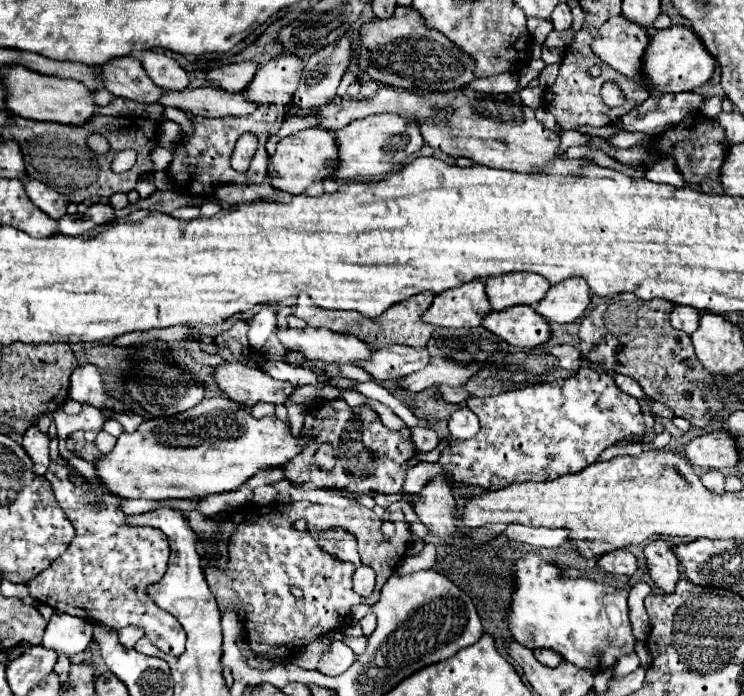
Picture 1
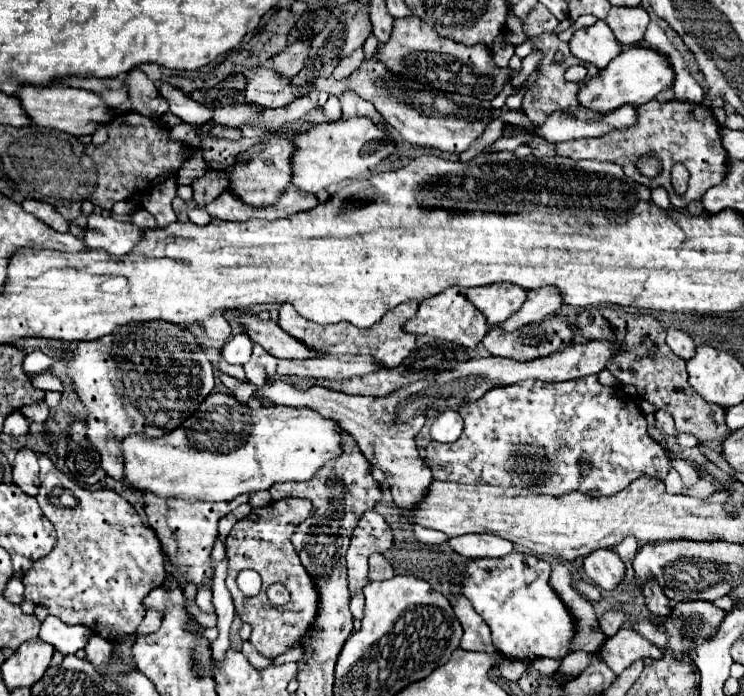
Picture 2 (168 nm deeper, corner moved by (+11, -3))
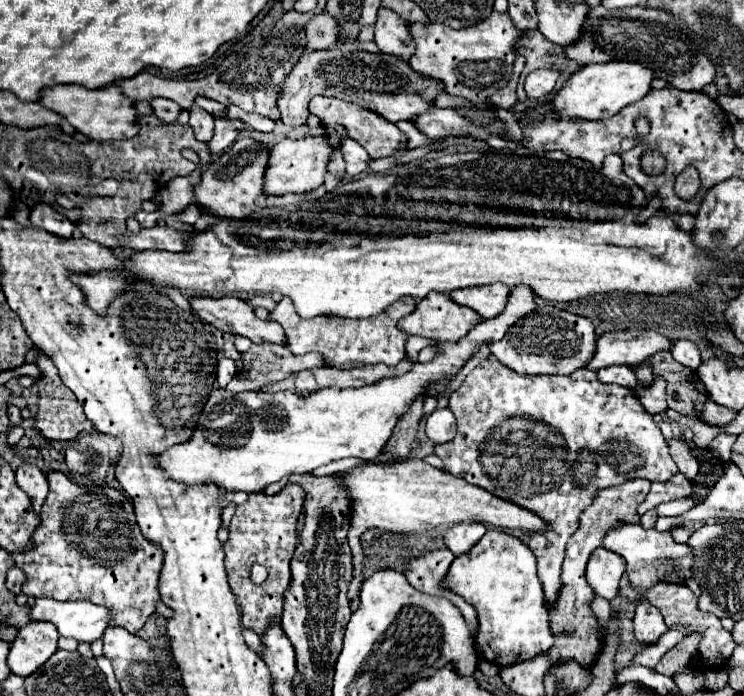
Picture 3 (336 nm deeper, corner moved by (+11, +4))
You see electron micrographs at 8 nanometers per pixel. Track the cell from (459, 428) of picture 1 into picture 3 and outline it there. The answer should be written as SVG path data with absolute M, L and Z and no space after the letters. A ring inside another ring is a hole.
M449 407L445 409L435 409L427 421L425 421L425 429L427 429L427 437L433 443L447 443L455 437L457 433L457 425L455 425L455 415L449 411Z

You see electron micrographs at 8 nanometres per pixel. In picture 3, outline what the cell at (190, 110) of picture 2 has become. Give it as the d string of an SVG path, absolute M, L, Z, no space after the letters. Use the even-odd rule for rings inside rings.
M191 105L191 107L189 107L189 115L191 115L189 125L195 129L195 137L197 137L199 141L205 141L205 143L211 141L215 117L213 117L211 113L207 113L205 109L197 107L197 105Z

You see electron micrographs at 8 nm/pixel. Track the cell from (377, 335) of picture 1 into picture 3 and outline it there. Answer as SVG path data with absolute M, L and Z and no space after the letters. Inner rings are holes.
M283 297L279 305L271 311L269 319L277 321L285 333L287 333L287 347L295 355L305 355L309 351L317 351L325 357L329 367L337 369L353 369L367 363L385 363L389 367L395 367L405 357L405 343L407 333L397 329L397 321L405 315L409 315L415 309L413 297L403 297L397 303L389 305L383 315L377 315L373 319L341 319L341 317L313 317L313 319L301 319L289 297Z

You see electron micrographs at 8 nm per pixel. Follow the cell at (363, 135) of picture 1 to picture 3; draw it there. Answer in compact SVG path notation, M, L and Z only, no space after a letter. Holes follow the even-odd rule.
M303 137L303 139L283 139L277 145L271 147L269 155L269 171L265 173L265 193L267 195L285 195L285 193L307 193L323 185L323 177L327 175L327 165L331 161L331 155L337 151L337 147L331 145L329 137Z

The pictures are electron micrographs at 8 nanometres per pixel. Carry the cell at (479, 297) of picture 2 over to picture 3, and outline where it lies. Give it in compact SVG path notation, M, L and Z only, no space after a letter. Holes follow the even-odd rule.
M503 283L493 285L481 285L481 287L465 287L461 291L451 291L449 297L455 299L459 305L467 305L481 313L483 319L497 317L503 313L507 301L509 301L511 287L505 287Z

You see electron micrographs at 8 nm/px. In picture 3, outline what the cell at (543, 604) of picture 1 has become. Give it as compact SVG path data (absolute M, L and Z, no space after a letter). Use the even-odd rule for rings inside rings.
M491 529L469 553L455 557L443 585L453 589L453 593L465 597L475 607L477 617L479 617L475 649L477 649L477 653L481 653L481 657L485 661L505 667L505 665L533 659L535 655L545 653L553 647L555 635L553 635L551 623L549 623L549 607L545 603L543 585L537 577L537 559L533 555L533 551L521 539L517 539L513 533Z

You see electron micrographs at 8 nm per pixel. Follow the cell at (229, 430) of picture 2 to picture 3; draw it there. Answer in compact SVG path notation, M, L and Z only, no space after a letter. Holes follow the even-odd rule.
M515 287L509 295L509 303L505 311L493 319L481 321L477 327L473 327L467 335L467 339L461 339L459 343L439 343L439 353L429 363L415 363L411 371L407 371L401 377L387 377L373 385L365 385L359 389L319 389L309 395L297 395L291 391L279 391L279 393L235 393L231 395L227 389L211 389L209 401L205 403L197 427L191 433L191 439L185 443L177 443L163 451L161 455L155 455L153 461L165 471L173 481L183 483L187 487L205 487L209 483L225 489L225 491L245 491L255 493L263 487L277 483L281 479L287 479L297 473L311 473L321 465L327 465L337 459L345 457L359 457L359 459L377 459L385 441L391 437L393 427L397 423L397 417L407 411L409 403L427 391L429 383L441 381L447 375L457 375L459 369L473 357L479 343L483 341L495 341L503 339L507 329L527 313L535 309L537 295L531 287Z

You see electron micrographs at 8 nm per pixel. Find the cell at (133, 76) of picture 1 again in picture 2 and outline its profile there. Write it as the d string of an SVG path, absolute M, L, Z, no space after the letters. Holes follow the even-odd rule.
M139 68L127 74L127 86L129 86L129 102L135 108L135 112L157 120L163 114L167 114L169 104L165 102L165 98L161 98L155 84L149 82Z

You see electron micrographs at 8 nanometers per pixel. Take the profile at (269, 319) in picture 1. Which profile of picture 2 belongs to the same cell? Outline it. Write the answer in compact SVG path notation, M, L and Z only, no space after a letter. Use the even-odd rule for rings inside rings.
M237 334L223 346L221 354L229 364L245 364L251 358L253 342L247 338L247 334Z

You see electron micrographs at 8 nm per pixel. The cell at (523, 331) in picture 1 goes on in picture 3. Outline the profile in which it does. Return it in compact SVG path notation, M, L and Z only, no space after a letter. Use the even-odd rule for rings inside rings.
M543 307L519 319L501 341L489 343L489 349L491 355L495 355L503 365L515 369L517 373L569 375L575 369L585 367L589 355L593 355L593 343L595 331L589 319L557 307Z

